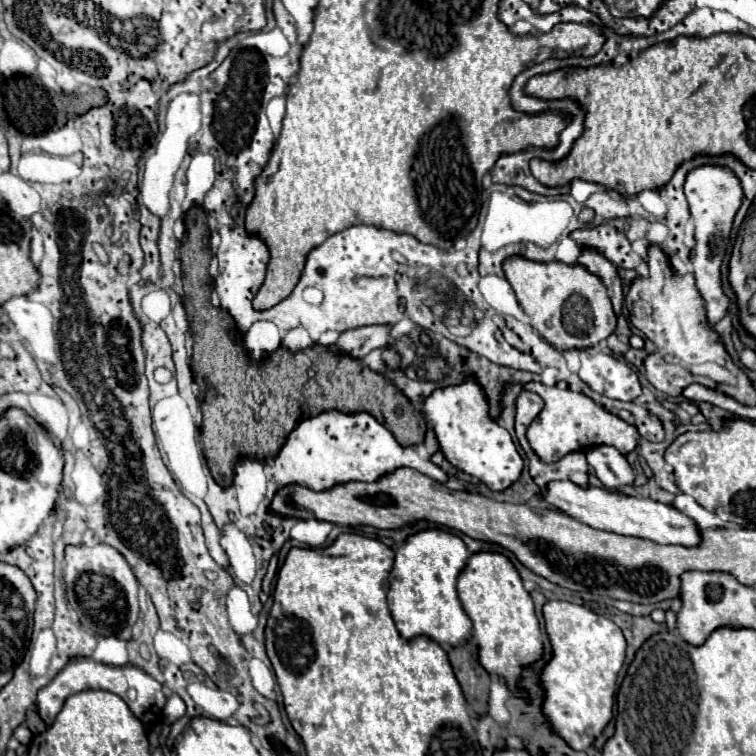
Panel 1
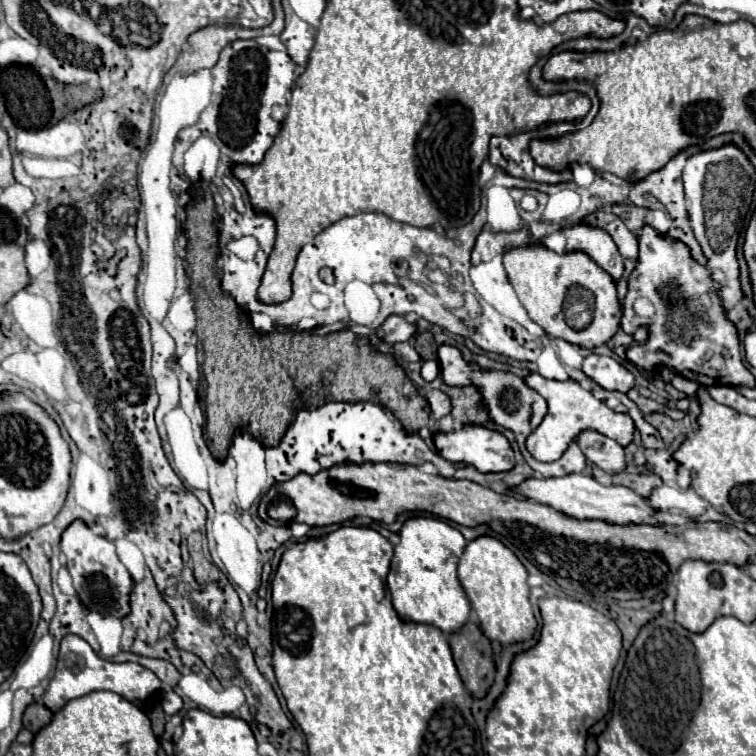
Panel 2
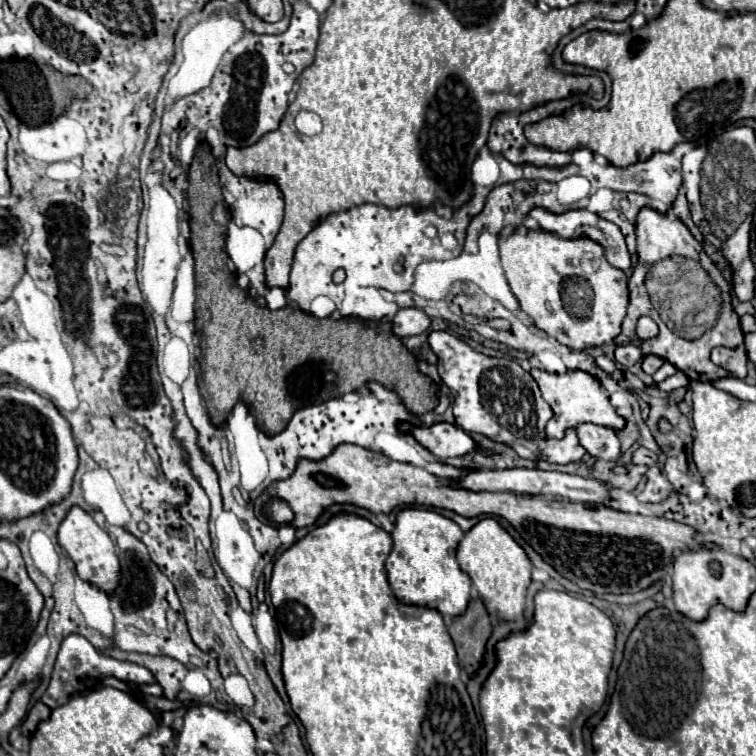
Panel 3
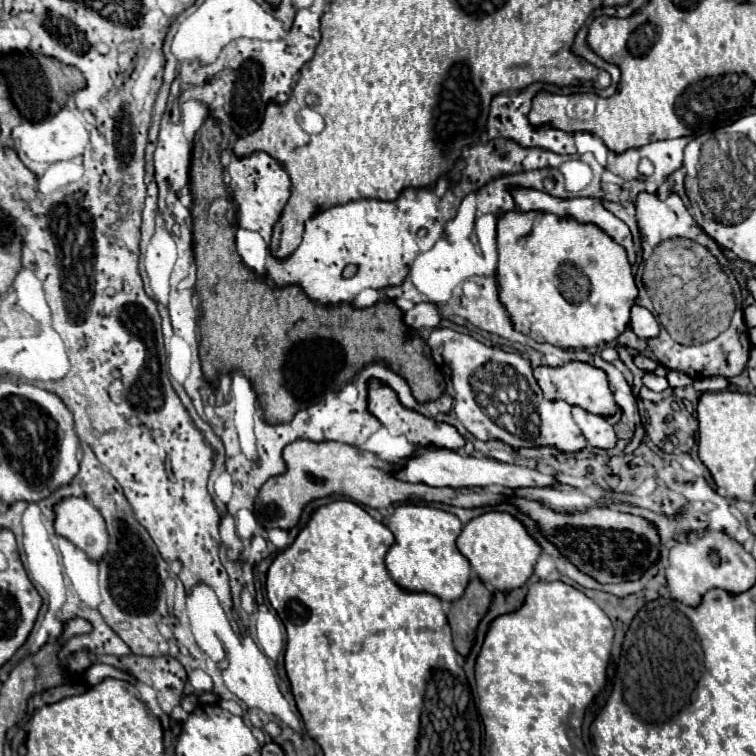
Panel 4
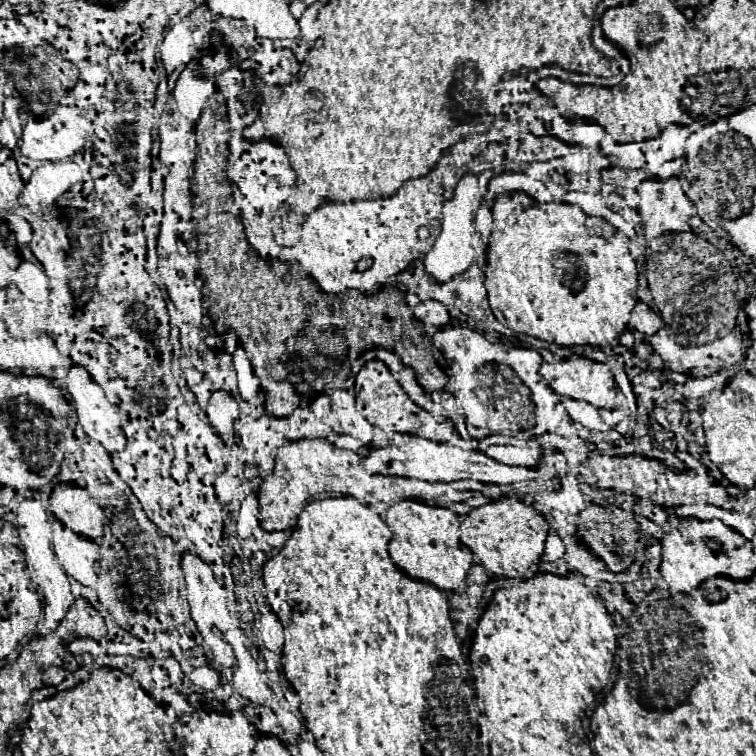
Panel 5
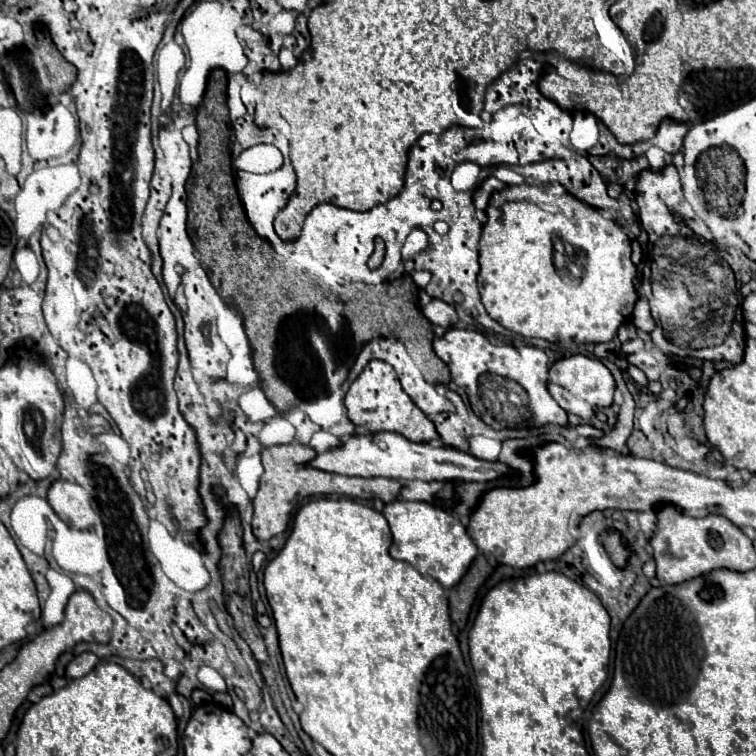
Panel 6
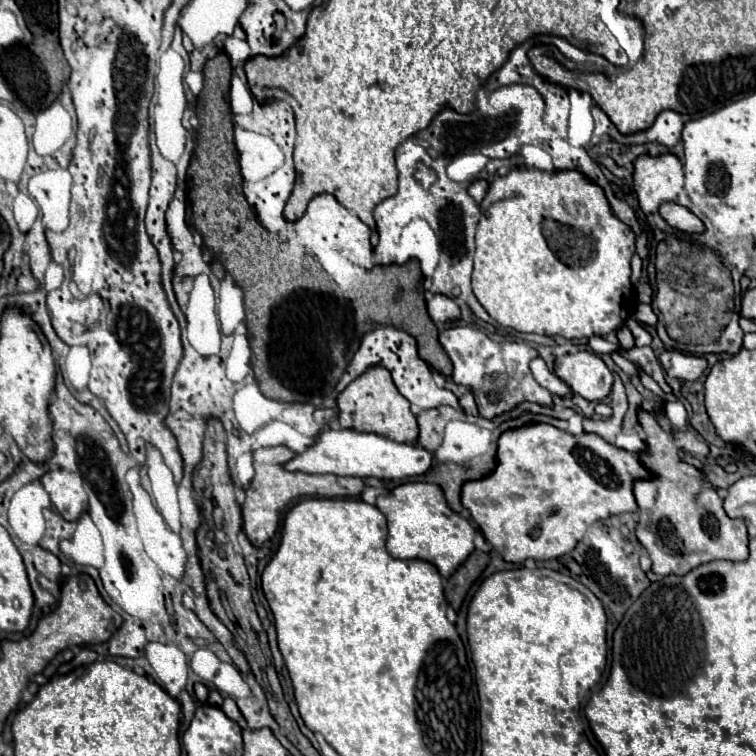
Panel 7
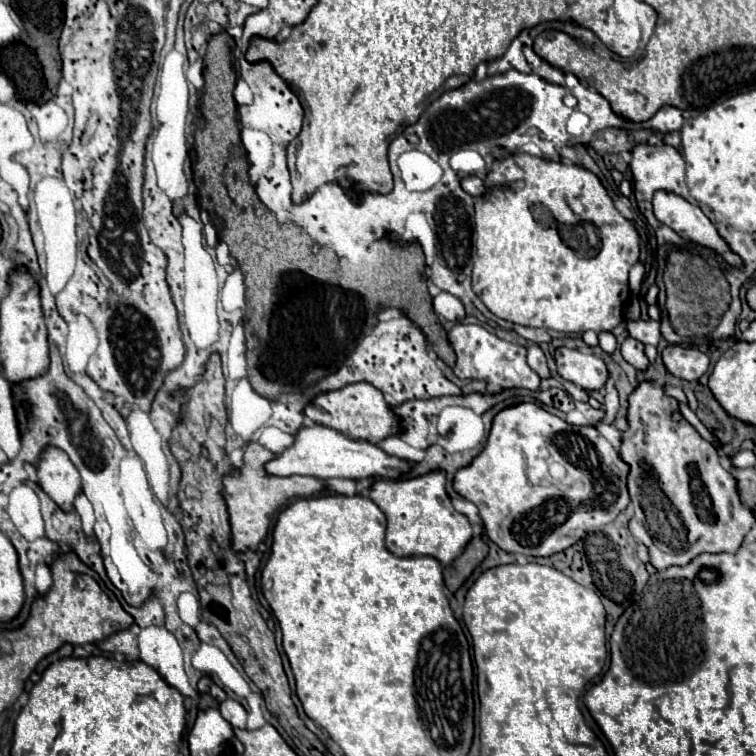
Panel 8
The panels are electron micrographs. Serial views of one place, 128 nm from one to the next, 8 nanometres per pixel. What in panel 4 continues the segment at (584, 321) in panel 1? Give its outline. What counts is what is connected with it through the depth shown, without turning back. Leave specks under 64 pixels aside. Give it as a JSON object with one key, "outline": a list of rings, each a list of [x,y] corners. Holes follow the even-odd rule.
{"outline":[[[512,210],[512,212],[502,212],[498,216],[498,268],[496,268],[496,282],[498,282],[498,298],[504,304],[512,326],[530,336],[536,342],[548,342],[560,348],[604,348],[612,340],[616,340],[628,326],[630,322],[630,308],[634,306],[634,300],[638,296],[638,288],[634,284],[634,274],[632,266],[628,262],[624,246],[614,242],[604,230],[600,230],[594,224],[584,224],[578,222],[576,218],[560,218],[550,212],[522,212],[522,210]]]}

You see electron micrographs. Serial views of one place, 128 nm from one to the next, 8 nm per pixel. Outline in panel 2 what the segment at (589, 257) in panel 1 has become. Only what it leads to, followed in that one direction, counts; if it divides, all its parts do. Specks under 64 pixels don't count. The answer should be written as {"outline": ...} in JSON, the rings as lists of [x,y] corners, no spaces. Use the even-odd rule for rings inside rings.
{"outline":[[[576,222],[564,228],[562,234],[566,236],[568,250],[582,250],[590,254],[590,258],[598,266],[602,266],[614,280],[620,280],[624,272],[624,258],[620,256],[618,246],[604,228],[586,222]]]}

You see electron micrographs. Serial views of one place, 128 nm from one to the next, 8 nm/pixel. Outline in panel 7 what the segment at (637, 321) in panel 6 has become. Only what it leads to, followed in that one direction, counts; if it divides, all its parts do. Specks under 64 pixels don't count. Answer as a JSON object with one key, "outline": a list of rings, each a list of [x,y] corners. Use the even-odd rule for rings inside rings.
{"outline":[[[638,304],[636,312],[634,312],[634,318],[636,318],[638,322],[642,322],[642,324],[652,324],[652,326],[654,326],[656,320],[658,320],[650,304]]]}

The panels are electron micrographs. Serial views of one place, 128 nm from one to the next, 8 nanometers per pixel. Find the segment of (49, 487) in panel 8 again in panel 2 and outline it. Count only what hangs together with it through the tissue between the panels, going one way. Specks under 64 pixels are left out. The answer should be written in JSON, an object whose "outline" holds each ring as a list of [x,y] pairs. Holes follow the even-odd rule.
{"outline":[[[74,520],[62,534],[60,550],[66,554],[66,566],[74,580],[76,594],[88,608],[108,612],[116,618],[122,618],[130,612],[128,596],[132,590],[132,578],[126,566],[116,556],[116,548],[110,540],[94,534],[84,520]]]}

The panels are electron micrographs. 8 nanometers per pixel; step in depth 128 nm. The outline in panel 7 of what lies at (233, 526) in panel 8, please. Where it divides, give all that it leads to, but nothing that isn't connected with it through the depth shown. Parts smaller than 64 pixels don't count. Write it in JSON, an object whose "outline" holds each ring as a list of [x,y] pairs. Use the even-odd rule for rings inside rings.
{"outline":[[[274,446],[274,448],[258,448],[252,452],[252,462],[254,462],[254,478],[250,486],[246,488],[246,498],[242,504],[242,530],[252,542],[254,548],[262,546],[266,540],[270,540],[278,528],[280,512],[286,508],[290,500],[296,496],[324,496],[324,498],[340,498],[340,496],[350,496],[358,498],[362,490],[362,480],[360,478],[344,478],[344,476],[334,476],[334,474],[304,474],[304,472],[288,472],[284,470],[284,462],[288,462],[292,456],[296,456],[292,450],[284,446]]]}

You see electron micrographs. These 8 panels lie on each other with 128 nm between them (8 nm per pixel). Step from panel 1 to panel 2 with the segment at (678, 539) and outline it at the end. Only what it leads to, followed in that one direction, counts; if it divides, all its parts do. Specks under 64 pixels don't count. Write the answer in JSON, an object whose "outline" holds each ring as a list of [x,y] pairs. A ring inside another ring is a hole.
{"outline":[[[568,474],[568,476],[560,476],[560,478],[526,478],[524,482],[520,482],[518,486],[512,488],[514,492],[536,500],[540,504],[548,504],[568,516],[580,518],[580,520],[606,520],[612,524],[658,524],[654,518],[650,518],[650,514],[654,512],[654,508],[650,508],[642,496],[638,496],[636,492],[632,492],[630,488],[624,486],[604,486],[600,482],[596,482],[592,476],[584,476],[584,474]]]}

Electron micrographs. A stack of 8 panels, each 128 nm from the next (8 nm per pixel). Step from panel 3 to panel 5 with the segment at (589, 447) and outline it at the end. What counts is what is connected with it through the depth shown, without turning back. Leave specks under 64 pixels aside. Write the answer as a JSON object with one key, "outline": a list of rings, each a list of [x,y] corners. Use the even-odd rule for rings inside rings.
{"outline":[[[562,398],[562,404],[564,404],[564,410],[568,412],[568,416],[582,428],[588,428],[588,430],[608,430],[608,426],[604,424],[604,420],[600,418],[598,410],[584,404],[584,402],[578,402],[578,400],[566,400]]]}

